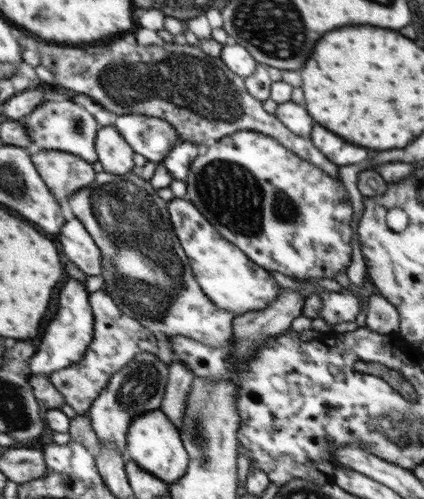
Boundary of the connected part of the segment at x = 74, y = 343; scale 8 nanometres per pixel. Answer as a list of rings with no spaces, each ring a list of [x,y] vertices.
[[[68,279],[64,283],[64,287],[60,289],[60,295],[58,295],[58,311],[44,331],[44,339],[40,343],[40,349],[30,357],[30,361],[27,363],[32,375],[48,375],[80,361],[85,356],[85,352],[93,341],[94,327],[89,294],[84,282]]]

